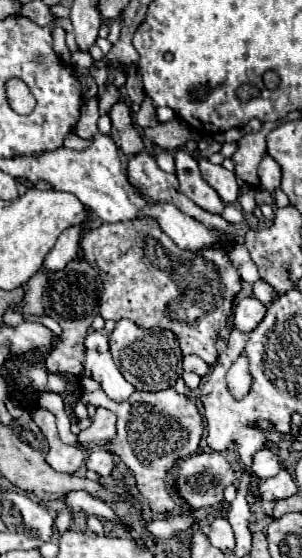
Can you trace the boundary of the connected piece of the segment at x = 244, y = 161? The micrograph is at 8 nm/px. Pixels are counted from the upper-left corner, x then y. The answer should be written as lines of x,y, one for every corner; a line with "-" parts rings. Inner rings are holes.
279,121
276,123
262,123
262,129
256,133
246,133
236,145
236,153
232,155
232,161
236,165
236,173
242,177
242,181
246,181
252,187
258,187
258,175
256,175
256,167
260,163
260,159
266,155
266,135
278,127

